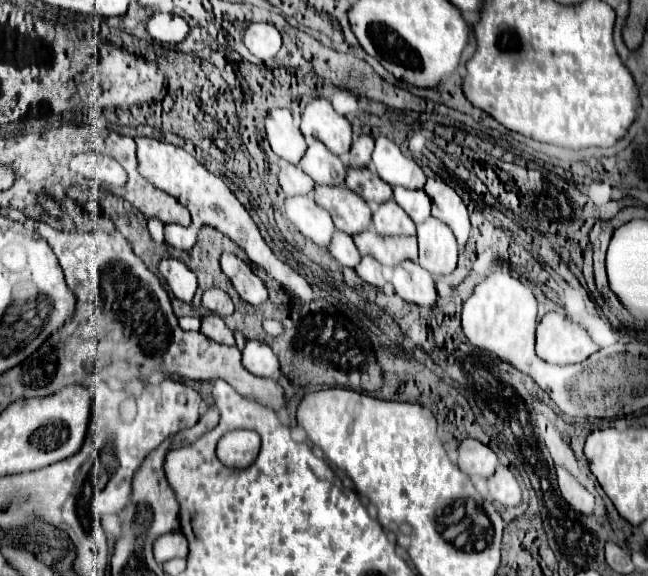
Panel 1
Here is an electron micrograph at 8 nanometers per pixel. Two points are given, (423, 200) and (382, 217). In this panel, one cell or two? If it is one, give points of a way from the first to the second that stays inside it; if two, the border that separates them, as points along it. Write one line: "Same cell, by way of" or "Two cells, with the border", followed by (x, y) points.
Two cells, with the border (392, 199), (395, 199), (395, 202), (403, 208), (416, 225)

